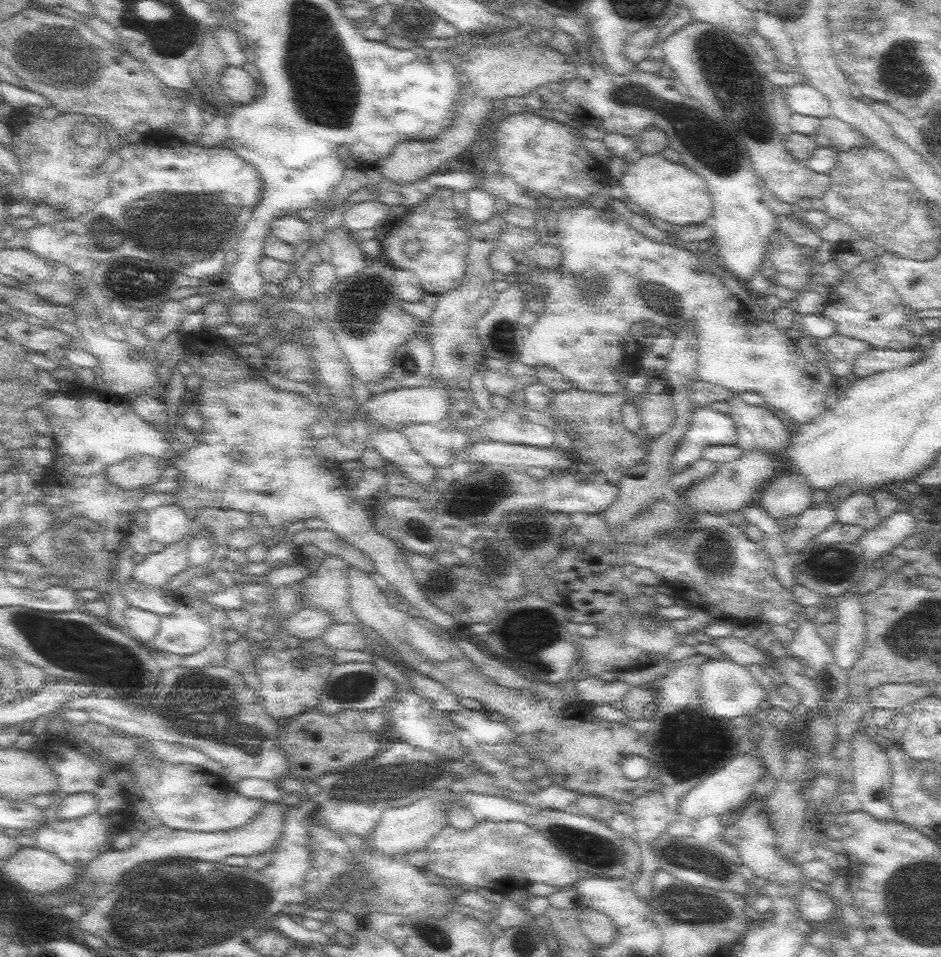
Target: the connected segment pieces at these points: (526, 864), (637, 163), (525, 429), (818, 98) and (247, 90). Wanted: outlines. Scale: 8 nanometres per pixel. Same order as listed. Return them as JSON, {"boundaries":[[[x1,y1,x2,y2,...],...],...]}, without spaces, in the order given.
{"boundaries":[[[517,820,477,822,470,830,449,824,439,830,424,851,428,858,425,868,462,889,486,887,506,895,515,888,527,888,535,882,569,887,580,876,579,868,535,826]],[[662,153,633,155,628,163,628,170,626,169,619,184,625,191,626,200,636,209,658,217,664,222,669,222,673,226,678,226,678,228,688,224,702,224,713,216,713,200,704,178,683,162,675,163,668,160]],[[515,409,504,410,500,418,490,418,480,428,479,433,488,440,539,447,555,446,554,431,542,424,530,422]],[[808,82,785,87,785,97,793,112,820,119,831,114,831,104,828,98]],[[228,66,222,72,221,87,234,105,245,106,256,100,257,86,255,78,243,67]]]}

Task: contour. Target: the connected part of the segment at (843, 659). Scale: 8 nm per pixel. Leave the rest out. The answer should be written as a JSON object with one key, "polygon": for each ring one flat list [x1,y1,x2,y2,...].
{"polygon":[[851,588,840,595,836,620,838,630,832,652,845,671,861,657,866,638,865,617,862,596,851,592]]}

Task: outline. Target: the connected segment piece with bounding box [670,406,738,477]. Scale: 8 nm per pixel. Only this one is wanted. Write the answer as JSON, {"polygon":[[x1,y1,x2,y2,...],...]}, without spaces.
{"polygon":[[710,407,695,409,688,432,682,437,672,458,670,477,686,471,703,458,705,448,716,444,737,444,734,419]]}

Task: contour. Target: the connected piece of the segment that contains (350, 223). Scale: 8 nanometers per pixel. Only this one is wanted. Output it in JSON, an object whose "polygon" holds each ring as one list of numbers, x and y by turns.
{"polygon":[[365,200,353,204,344,215,344,226,354,235,364,228,379,229,391,220,398,211,389,204,379,200]]}

